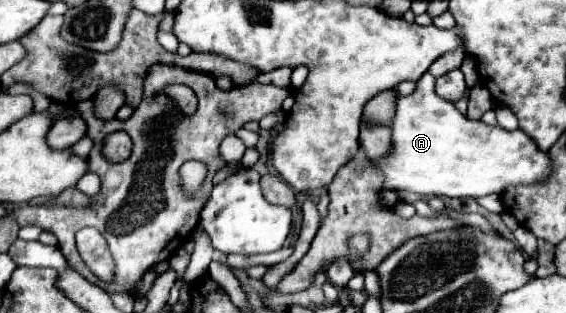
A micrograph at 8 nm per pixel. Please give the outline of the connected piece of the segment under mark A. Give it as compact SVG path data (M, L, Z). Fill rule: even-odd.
M430 73L420 77L414 93L398 97L396 113L388 127L392 131L390 149L384 157L370 163L384 175L386 189L392 191L414 191L434 197L482 197L502 193L510 185L530 185L530 181L538 181L548 175L548 153L540 153L528 135L524 135L520 129L504 131L500 127L488 127L482 121L470 121L452 103L436 95L434 77Z

